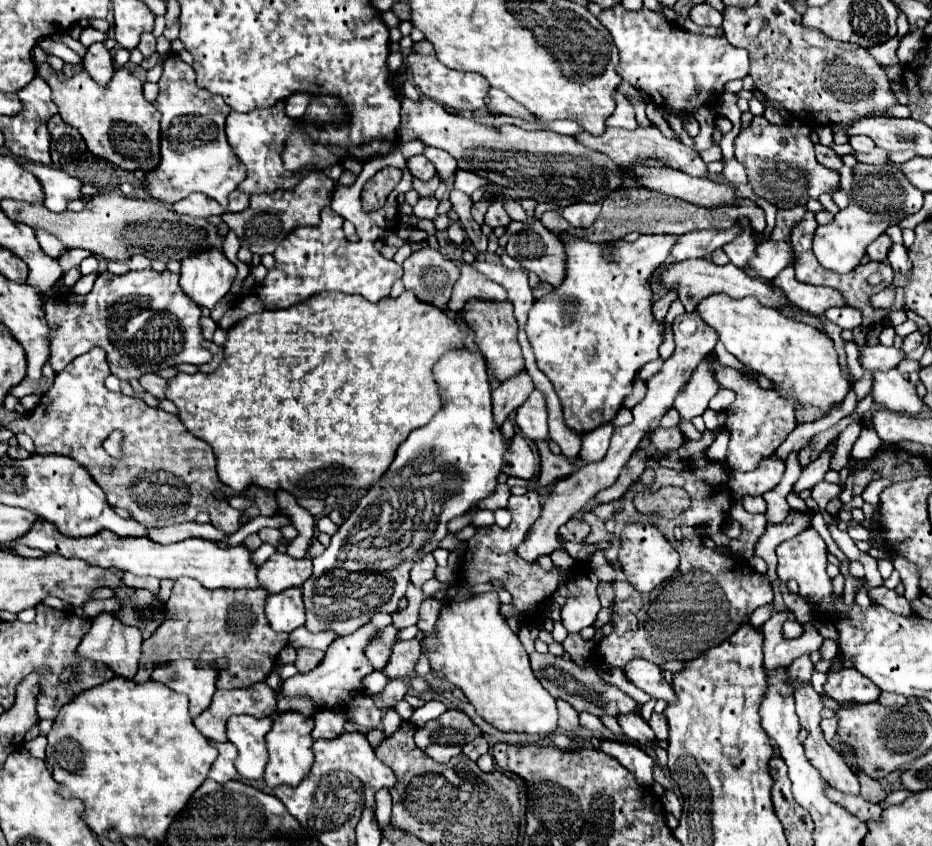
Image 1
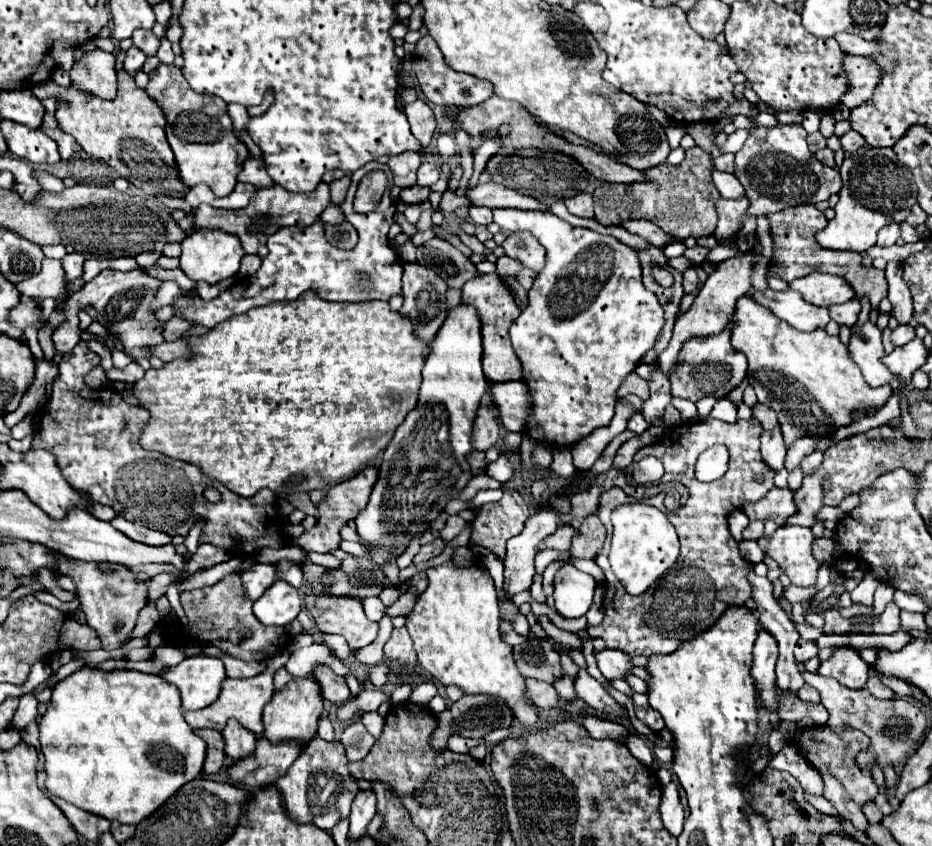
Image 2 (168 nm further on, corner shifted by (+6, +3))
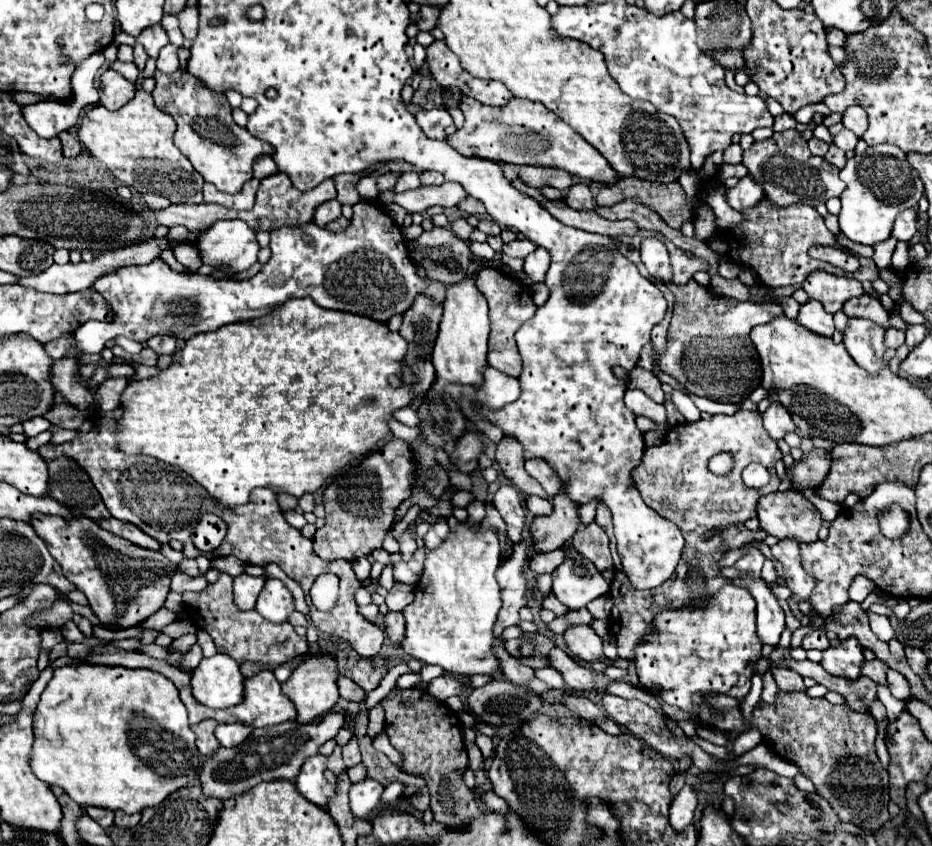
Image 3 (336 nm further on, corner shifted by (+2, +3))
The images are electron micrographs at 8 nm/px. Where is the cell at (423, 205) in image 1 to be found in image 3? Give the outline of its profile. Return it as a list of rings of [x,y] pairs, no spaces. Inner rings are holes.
[[[402,172],[394,190],[396,192],[406,192],[406,190],[412,190],[412,188],[418,188],[418,186],[420,186],[420,180],[418,180],[416,172]]]

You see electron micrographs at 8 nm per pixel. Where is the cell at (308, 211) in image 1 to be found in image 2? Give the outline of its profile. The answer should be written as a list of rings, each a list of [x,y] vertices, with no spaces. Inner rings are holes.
[[[320,182],[312,192],[294,194],[286,192],[282,186],[270,186],[260,188],[254,192],[250,204],[242,210],[220,210],[212,206],[198,206],[196,208],[196,226],[198,228],[222,228],[224,232],[236,234],[242,242],[242,248],[246,254],[256,254],[260,246],[264,246],[266,238],[276,232],[280,226],[310,226],[316,222],[316,218],[324,212],[324,208],[330,206],[330,186],[326,182]]]

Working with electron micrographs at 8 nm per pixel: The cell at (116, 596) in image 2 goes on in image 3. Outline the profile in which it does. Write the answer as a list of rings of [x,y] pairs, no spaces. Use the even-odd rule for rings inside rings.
[[[34,516],[32,528],[50,548],[50,554],[62,566],[64,576],[88,598],[94,614],[104,624],[118,624],[120,628],[136,626],[164,606],[170,592],[170,580],[178,566],[156,550],[138,548],[128,540],[102,530],[86,516],[62,520],[60,516]]]

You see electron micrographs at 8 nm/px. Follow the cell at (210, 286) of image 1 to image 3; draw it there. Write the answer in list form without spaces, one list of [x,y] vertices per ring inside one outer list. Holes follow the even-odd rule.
[[[218,220],[202,234],[198,248],[204,264],[228,264],[234,272],[248,270],[260,250],[256,232],[242,220]]]

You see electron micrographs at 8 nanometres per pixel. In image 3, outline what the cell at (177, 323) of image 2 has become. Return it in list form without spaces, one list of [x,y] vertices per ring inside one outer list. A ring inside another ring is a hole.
[[[154,336],[146,342],[148,348],[152,348],[158,356],[160,354],[172,354],[176,350],[176,338],[174,336]]]

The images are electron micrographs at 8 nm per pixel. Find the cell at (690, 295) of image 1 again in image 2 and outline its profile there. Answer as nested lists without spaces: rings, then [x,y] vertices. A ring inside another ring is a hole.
[[[752,290],[748,292],[750,298],[754,298],[758,304],[764,304],[764,308],[770,308],[778,318],[792,324],[798,330],[814,330],[824,328],[830,322],[828,308],[820,308],[814,304],[808,304],[798,292],[794,290]]]

